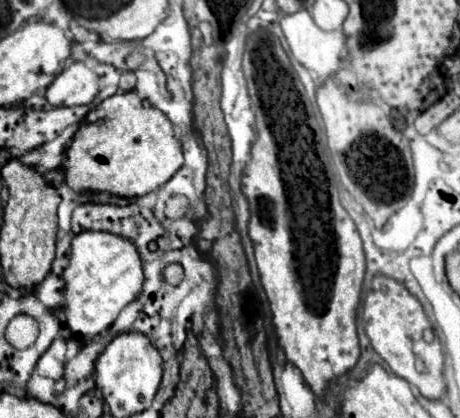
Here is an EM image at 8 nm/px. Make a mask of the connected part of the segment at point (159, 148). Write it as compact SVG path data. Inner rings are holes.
M133 90L133 92L119 92L103 100L97 108L93 108L85 116L83 126L79 126L71 144L65 150L65 160L61 168L65 172L67 186L73 188L75 192L107 192L119 198L139 198L163 186L181 166L183 166L183 150L181 142L173 134L171 122L165 118L163 112L147 108Z

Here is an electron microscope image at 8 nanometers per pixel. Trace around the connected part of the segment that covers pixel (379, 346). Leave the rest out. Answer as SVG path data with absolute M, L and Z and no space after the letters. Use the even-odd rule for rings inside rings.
M377 274L363 302L363 322L371 346L393 374L411 382L425 398L443 398L443 348L441 344L429 344L423 340L423 330L427 330L431 322L425 316L421 302L403 284Z

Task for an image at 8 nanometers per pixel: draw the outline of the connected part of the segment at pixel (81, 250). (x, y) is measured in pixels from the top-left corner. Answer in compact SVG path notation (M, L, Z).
M81 232L71 240L71 256L67 268L61 272L61 280L65 296L65 326L73 336L87 342L105 332L119 312L137 298L145 278L133 242L109 232Z

